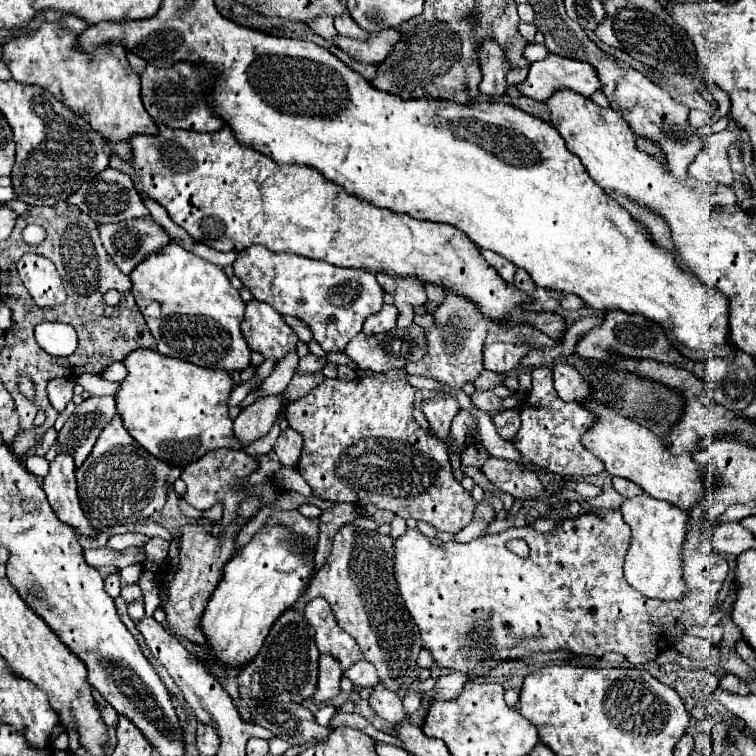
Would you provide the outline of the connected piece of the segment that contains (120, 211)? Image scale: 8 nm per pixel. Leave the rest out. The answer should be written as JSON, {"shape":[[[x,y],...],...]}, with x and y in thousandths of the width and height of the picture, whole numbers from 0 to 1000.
{"shape":[[[140,222],[138,228],[124,233],[124,238],[108,243],[106,251],[90,262],[90,267],[103,272],[119,288],[124,288],[127,296],[164,294],[164,291],[172,291],[172,288],[196,286],[196,278],[193,278],[188,262],[183,259],[183,254],[177,251],[177,243],[175,243],[172,233],[164,230],[161,225],[151,225],[151,222]]]}

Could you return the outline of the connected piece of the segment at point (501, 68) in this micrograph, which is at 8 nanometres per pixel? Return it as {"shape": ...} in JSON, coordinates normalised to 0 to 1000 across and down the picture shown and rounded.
{"shape":[[[643,58],[643,63],[638,63],[635,122],[643,127],[667,127],[672,119],[672,108],[669,108],[672,95],[675,95],[675,85],[664,79],[664,69],[659,69],[653,58]]]}

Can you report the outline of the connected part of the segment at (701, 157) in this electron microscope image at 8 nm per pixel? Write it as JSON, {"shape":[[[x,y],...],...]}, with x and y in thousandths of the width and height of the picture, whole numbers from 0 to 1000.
{"shape":[[[963,161],[963,167],[955,175],[937,180],[918,217],[913,217],[913,225],[910,225],[913,233],[931,238],[931,241],[944,238],[944,241],[968,246],[971,233],[966,225],[960,193],[966,193],[966,188],[971,185],[971,177],[979,177],[979,172],[976,167],[971,167],[971,161]]]}

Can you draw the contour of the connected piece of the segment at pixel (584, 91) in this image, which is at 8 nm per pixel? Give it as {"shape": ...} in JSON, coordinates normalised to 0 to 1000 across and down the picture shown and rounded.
{"shape":[[[725,71],[720,79],[701,87],[698,103],[685,116],[698,130],[722,135],[738,119],[759,119],[762,124],[780,130],[796,119],[796,111],[791,95],[778,82]]]}

